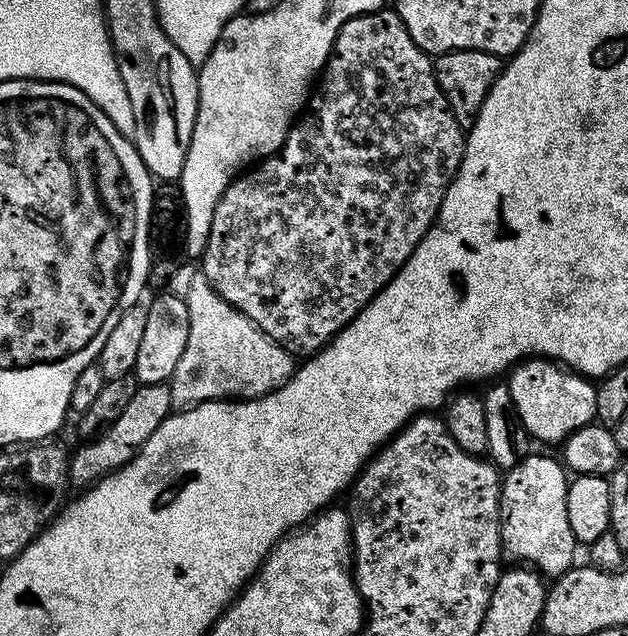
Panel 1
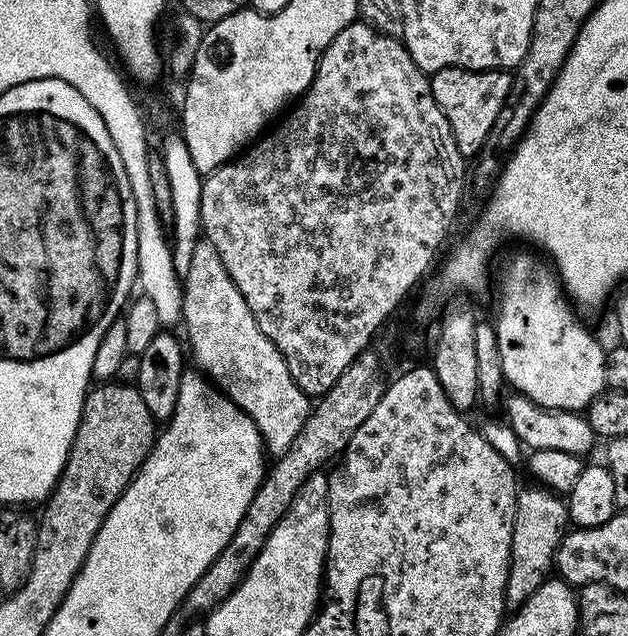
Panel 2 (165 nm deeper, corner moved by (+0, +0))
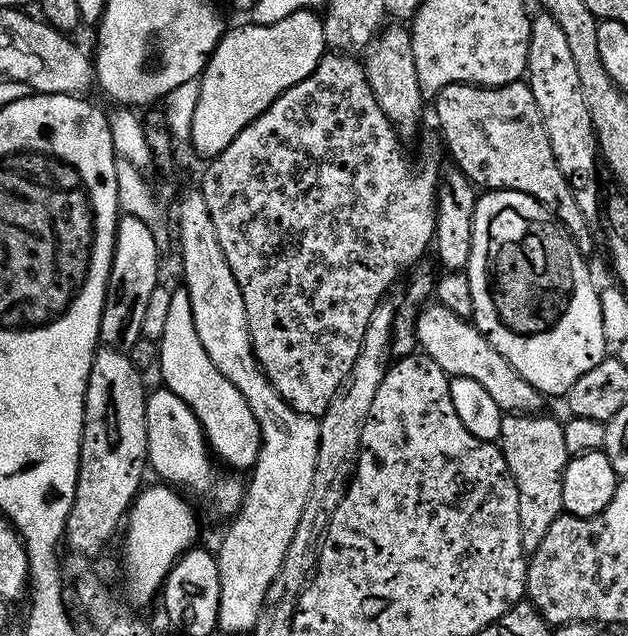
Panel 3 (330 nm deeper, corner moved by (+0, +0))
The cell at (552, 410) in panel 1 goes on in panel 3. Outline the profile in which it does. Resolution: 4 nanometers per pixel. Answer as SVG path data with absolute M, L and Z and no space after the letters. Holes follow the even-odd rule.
M494 188L477 195L474 218L472 219L470 258L466 269L466 275L470 282L470 298L472 299L471 319L477 330L486 338L486 342L490 342L490 346L494 346L494 350L498 350L498 354L502 354L502 358L506 358L506 362L510 362L510 366L514 366L514 370L518 370L518 374L522 374L522 378L526 378L526 382L530 382L530 386L537 388L545 397L563 397L567 394L570 386L574 386L574 382L578 382L578 378L582 378L582 374L586 374L586 370L598 366L598 362L604 360L610 348L610 343L603 334L598 285L596 286L592 281L592 272L584 260L587 260L585 253L581 252L572 235L564 229L556 213L544 204L538 203L530 194L509 188Z

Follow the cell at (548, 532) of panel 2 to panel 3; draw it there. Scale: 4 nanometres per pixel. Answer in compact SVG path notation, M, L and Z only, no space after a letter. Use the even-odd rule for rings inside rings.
M514 412L500 417L498 443L514 478L514 486L518 486L518 526L522 530L522 546L528 554L542 543L546 530L550 530L550 525L564 512L562 478L570 453L563 423L544 415Z

